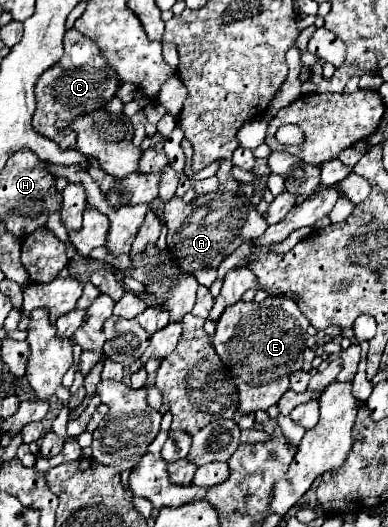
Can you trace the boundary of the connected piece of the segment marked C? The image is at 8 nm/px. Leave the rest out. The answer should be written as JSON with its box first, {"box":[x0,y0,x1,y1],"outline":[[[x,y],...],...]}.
{"box":[32,29,120,149],"outline":[[[70,29],[64,35],[62,59],[56,65],[52,65],[50,69],[46,69],[46,73],[42,73],[42,77],[38,79],[38,85],[34,87],[38,105],[34,111],[32,125],[40,135],[56,141],[62,149],[70,149],[70,147],[74,147],[76,135],[68,129],[68,121],[80,113],[100,109],[102,101],[108,101],[114,97],[118,85],[120,85],[120,81],[116,75],[112,77],[112,71],[108,69],[106,61],[102,59],[98,45],[92,43],[90,39],[86,39],[76,29]]]}

